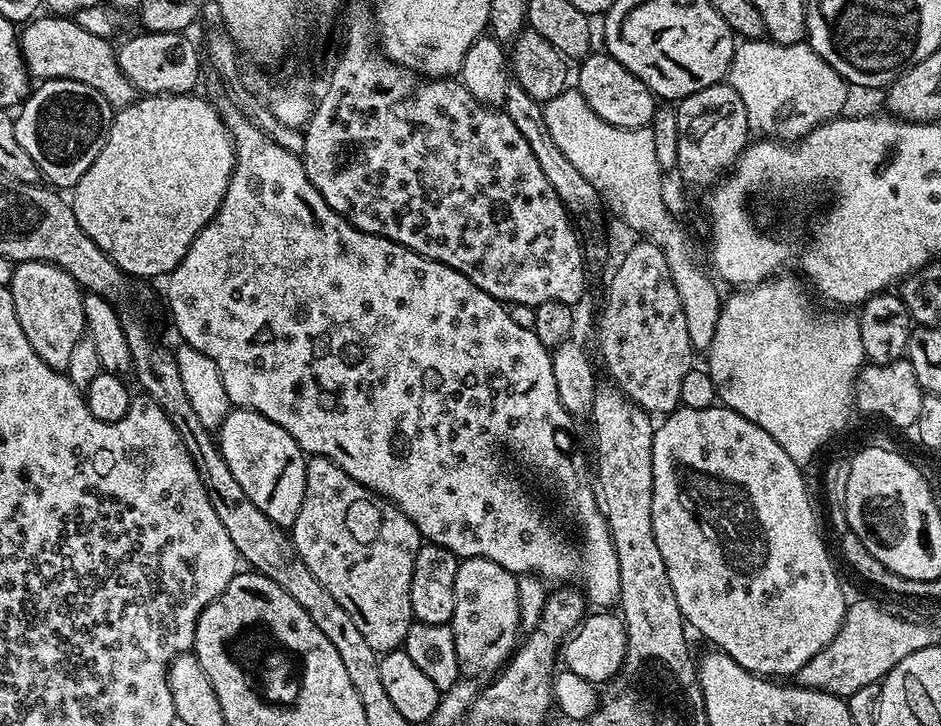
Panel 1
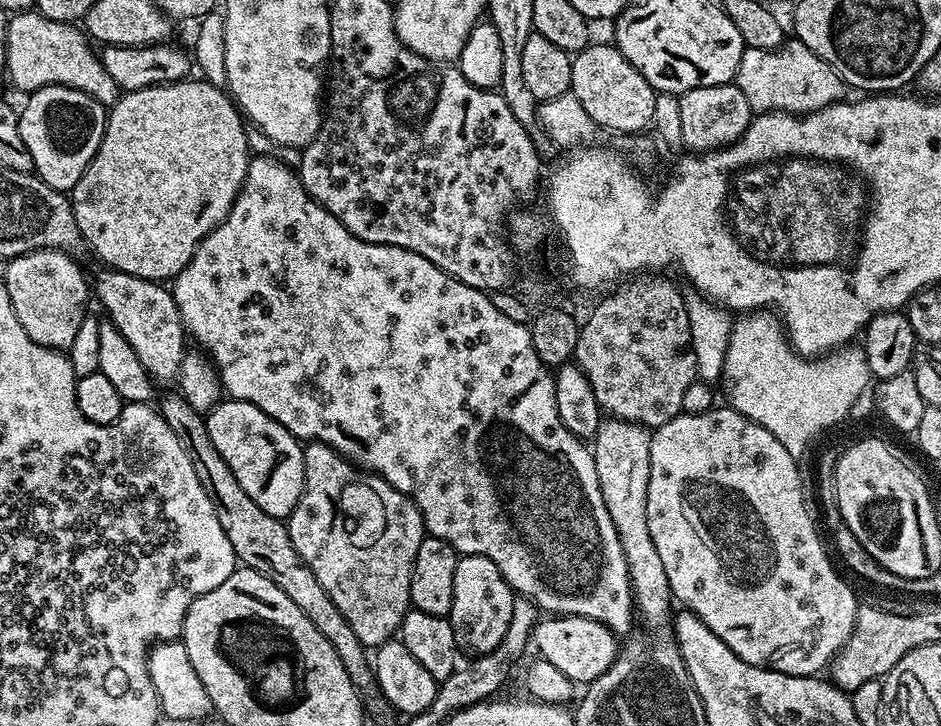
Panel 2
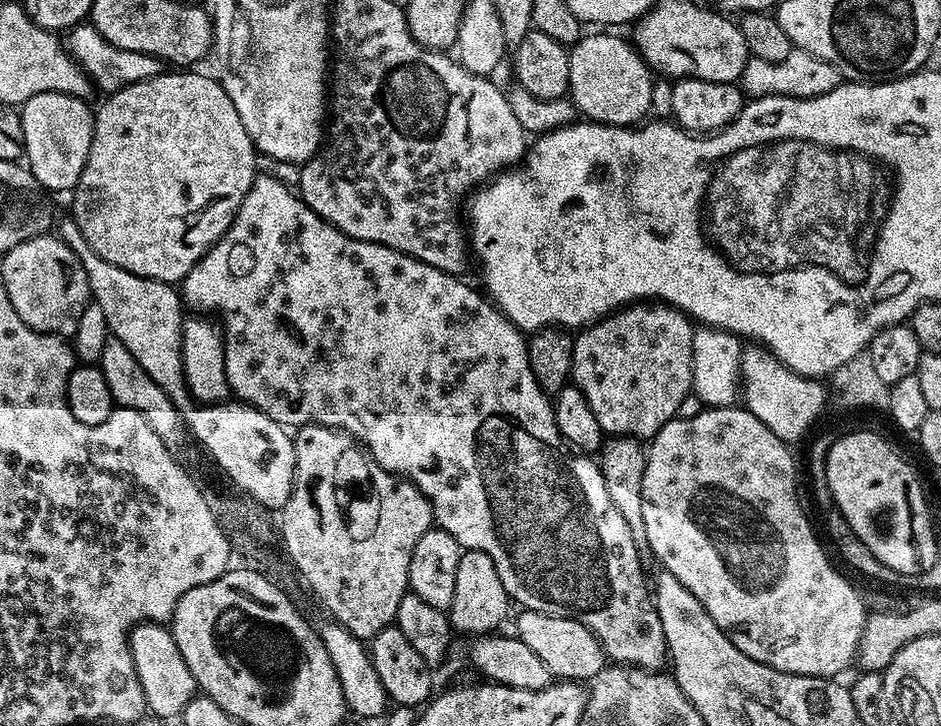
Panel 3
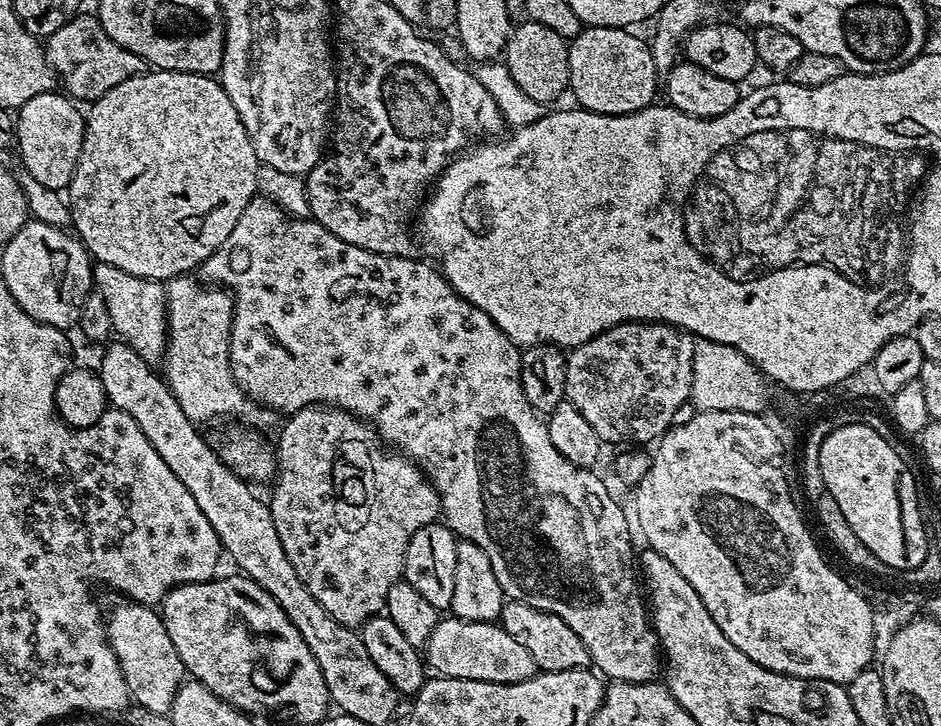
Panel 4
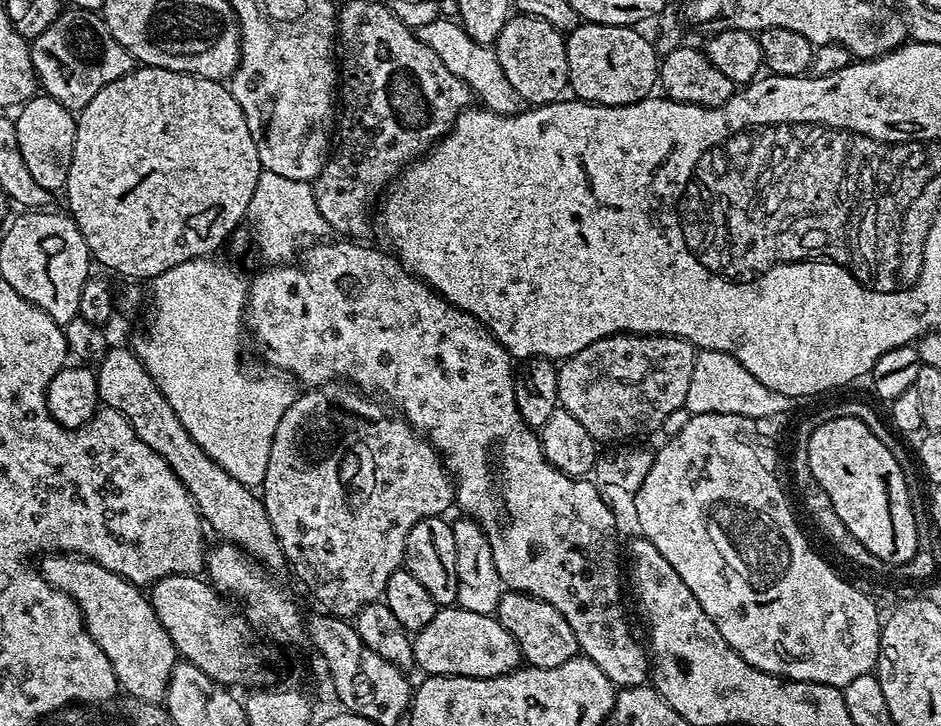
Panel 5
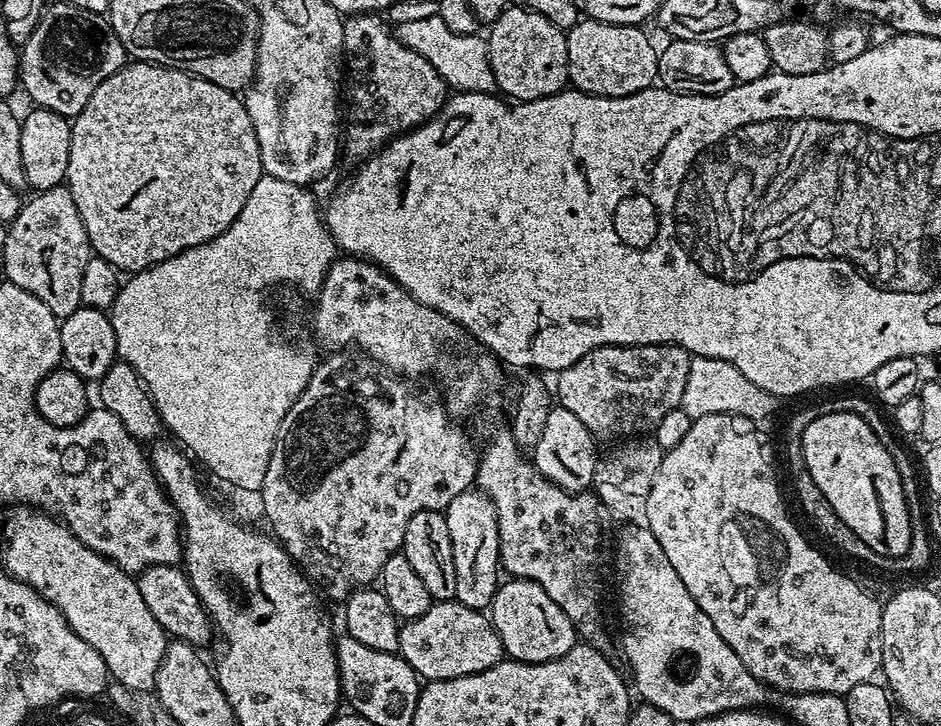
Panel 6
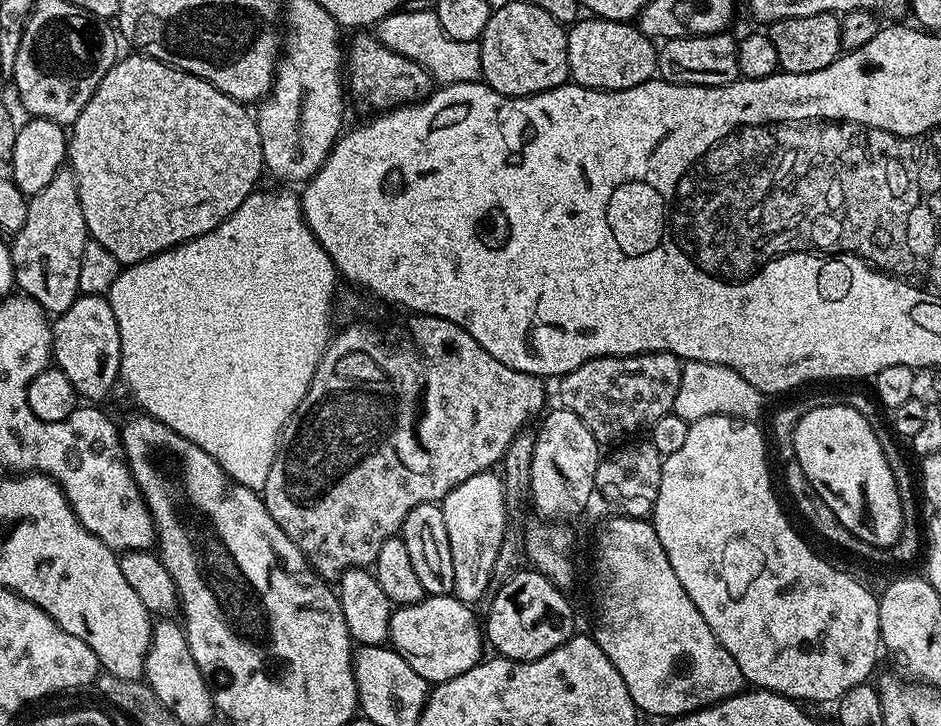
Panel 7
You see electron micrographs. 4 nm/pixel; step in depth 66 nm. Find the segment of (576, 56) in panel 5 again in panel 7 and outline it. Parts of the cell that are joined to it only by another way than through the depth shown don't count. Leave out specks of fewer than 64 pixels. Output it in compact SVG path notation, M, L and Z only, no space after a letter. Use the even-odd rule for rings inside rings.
M599 18L584 19L577 19L567 29L568 75L571 83L597 88L599 92L613 92L638 86L657 75L657 45L649 37L643 36L635 23Z

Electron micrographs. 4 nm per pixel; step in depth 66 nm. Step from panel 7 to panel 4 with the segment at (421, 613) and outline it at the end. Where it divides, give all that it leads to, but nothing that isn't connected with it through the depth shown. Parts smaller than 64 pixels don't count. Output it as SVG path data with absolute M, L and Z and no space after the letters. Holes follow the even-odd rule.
M445 615L434 626L427 644L422 649L423 659L433 673L450 678L466 678L495 684L517 684L535 676L538 669L530 650L496 622L474 622L457 616Z

